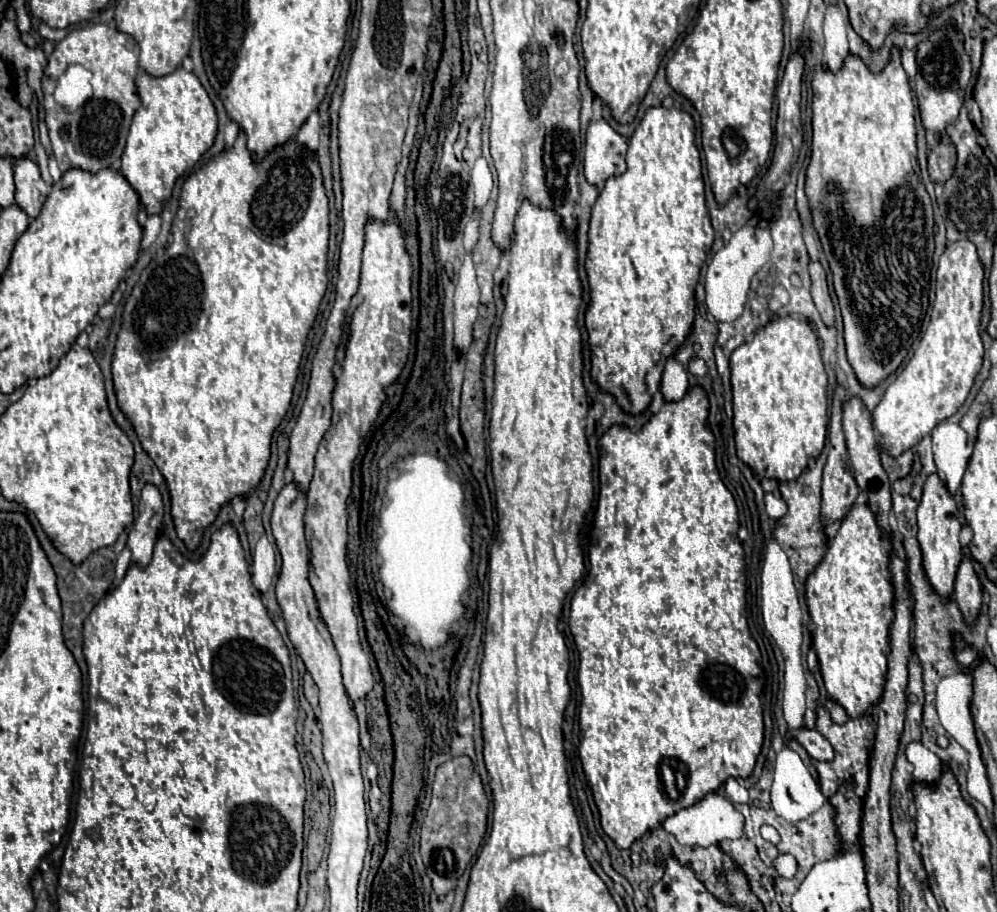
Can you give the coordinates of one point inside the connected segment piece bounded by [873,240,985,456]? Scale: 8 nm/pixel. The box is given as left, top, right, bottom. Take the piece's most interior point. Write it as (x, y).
(934, 385)

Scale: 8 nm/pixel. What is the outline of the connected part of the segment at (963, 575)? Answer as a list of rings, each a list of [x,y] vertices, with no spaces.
[[[963,558],[963,562],[959,564],[957,570],[957,578],[955,578],[955,598],[959,602],[959,608],[965,616],[967,622],[973,622],[975,616],[979,614],[981,608],[981,584],[977,578],[977,572],[973,568],[973,558]]]

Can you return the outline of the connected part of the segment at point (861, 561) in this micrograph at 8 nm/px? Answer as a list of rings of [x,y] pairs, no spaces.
[[[855,504],[817,568],[809,574],[805,582],[805,598],[813,622],[813,648],[819,658],[819,668],[825,680],[825,688],[833,702],[841,704],[851,718],[863,716],[881,696],[887,672],[889,654],[889,624],[893,620],[893,586],[889,580],[889,552],[891,544],[881,538],[875,516],[867,504]]]

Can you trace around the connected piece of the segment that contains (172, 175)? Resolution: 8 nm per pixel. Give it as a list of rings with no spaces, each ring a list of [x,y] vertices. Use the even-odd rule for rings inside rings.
[[[183,68],[161,78],[139,72],[135,84],[141,108],[133,116],[119,172],[137,192],[145,214],[153,216],[163,212],[177,178],[193,170],[199,158],[211,148],[217,134],[217,114],[197,76]]]

